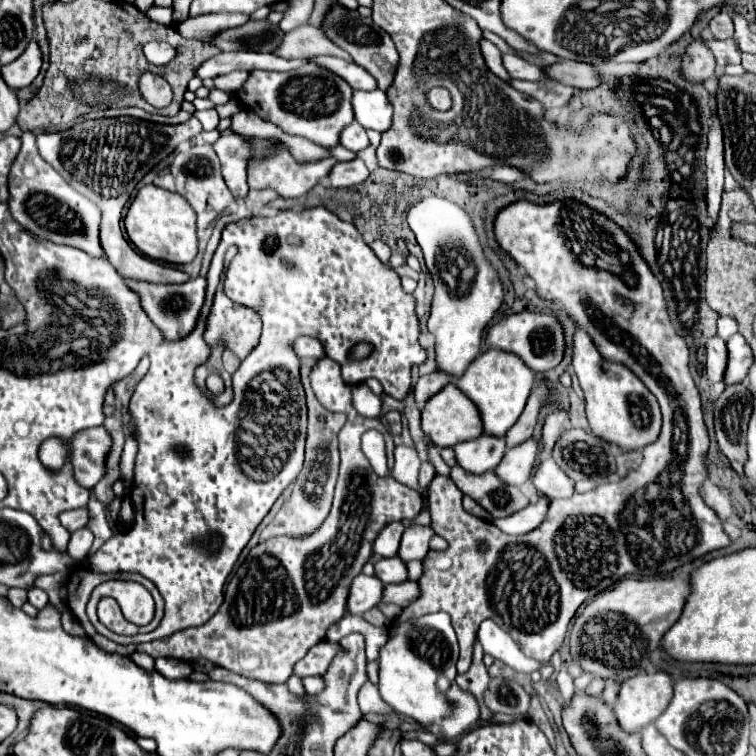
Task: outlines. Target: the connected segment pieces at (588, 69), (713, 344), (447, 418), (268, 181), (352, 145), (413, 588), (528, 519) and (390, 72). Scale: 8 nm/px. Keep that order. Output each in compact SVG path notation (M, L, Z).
M563 60L559 64L547 66L545 72L549 78L559 80L573 88L597 88L599 86L599 72L585 62Z
M713 336L707 340L707 374L717 386L721 386L721 372L725 372L725 342Z
M449 384L445 386L441 392L437 392L437 396L429 398L427 404L423 406L423 432L425 436L429 436L429 440L439 446L439 448L445 448L445 446L455 446L459 442L467 442L471 438L477 438L483 434L483 424L481 424L481 416L475 408L473 402L469 402L465 398L465 394L455 388L455 384Z
M247 138L247 140L257 150L267 150L267 148L279 144L279 150L275 156L265 156L261 160L253 158L249 162L249 186L251 188L273 188L283 198L299 198L299 196L307 194L319 180L327 178L331 168L337 164L335 158L327 158L327 160L319 160L319 162L311 162L311 164L297 164L279 140L259 140L259 138Z
M351 122L345 132L341 132L341 144L353 152L359 152L369 146L369 138L365 128L361 128L359 122Z
M405 580L401 584L389 584L389 586L385 586L381 602L389 602L389 604L397 604L399 608L405 608L413 600L417 600L419 592L421 592L419 584L413 580Z
M541 496L537 504L529 504L521 512L509 516L507 520L495 520L495 524L503 532L509 532L509 534L527 534L527 532L535 530L545 520L547 506L549 506L549 500L545 496Z
M333 4L331 12L327 14L323 32L327 34L327 38L331 38L337 46L341 46L343 50L347 50L351 54L351 58L363 66L369 74L373 74L377 78L379 90L387 92L387 88L393 84L393 76L397 70L397 54L395 54L395 44L391 44L391 38L373 24L371 18L361 18L361 16L345 16L343 8L337 8L337 4Z

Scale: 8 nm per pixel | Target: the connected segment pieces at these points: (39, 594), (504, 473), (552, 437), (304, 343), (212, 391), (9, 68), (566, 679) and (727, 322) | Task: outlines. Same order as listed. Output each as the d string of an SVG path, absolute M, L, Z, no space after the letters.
M31 588L31 590L29 590L29 602L31 602L37 610L41 610L41 608L47 606L47 594L45 594L43 590L39 590L39 588Z
M525 440L523 444L517 444L513 448L507 448L503 460L499 462L497 476L501 476L501 480L505 480L507 484L517 484L521 486L529 476L531 470L535 466L535 458L537 458L537 440Z
M555 408L551 416L547 416L543 426L543 450L551 452L561 432L569 428L569 414L565 414L561 408Z
M297 338L293 344L291 344L293 352L297 356L313 356L313 358L323 358L325 352L321 352L321 342L315 340L315 338Z
M212 374L212 377L206 380L206 389L209 391L209 395L218 396L224 391L224 388L224 381L216 374Z
M31 42L27 46L27 50L15 62L5 64L1 68L1 74L3 74L5 82L9 84L9 88L19 90L19 88L29 86L35 80L35 76L41 70L41 64L43 64L41 48L39 48L37 42Z
M561 666L561 670L557 672L557 686L563 694L565 700L571 700L573 694L575 694L575 686L573 686L573 676L567 672L565 666Z
M719 316L717 320L717 334L727 340L729 336L733 336L737 332L737 322L731 316Z

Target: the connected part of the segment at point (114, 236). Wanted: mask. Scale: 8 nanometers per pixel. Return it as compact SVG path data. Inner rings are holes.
M119 116L119 118L87 120L85 124L77 124L63 132L37 134L37 150L41 158L45 158L69 184L73 184L75 190L85 194L89 200L97 202L97 206L103 210L101 246L105 248L107 260L121 276L133 280L145 280L145 282L161 282L161 284L183 284L189 280L189 276L183 270L159 264L155 260L145 260L145 256L137 254L123 238L121 212L129 202L137 182L155 164L167 158L177 148L179 142L191 140L199 132L201 132L201 124L195 116L189 122L177 126Z

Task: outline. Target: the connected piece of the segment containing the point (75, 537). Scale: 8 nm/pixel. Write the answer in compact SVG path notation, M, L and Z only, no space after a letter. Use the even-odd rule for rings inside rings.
M87 526L79 528L77 532L73 532L71 534L71 542L69 542L71 556L73 558L87 558L87 552L91 548L91 542L93 542L93 532Z

